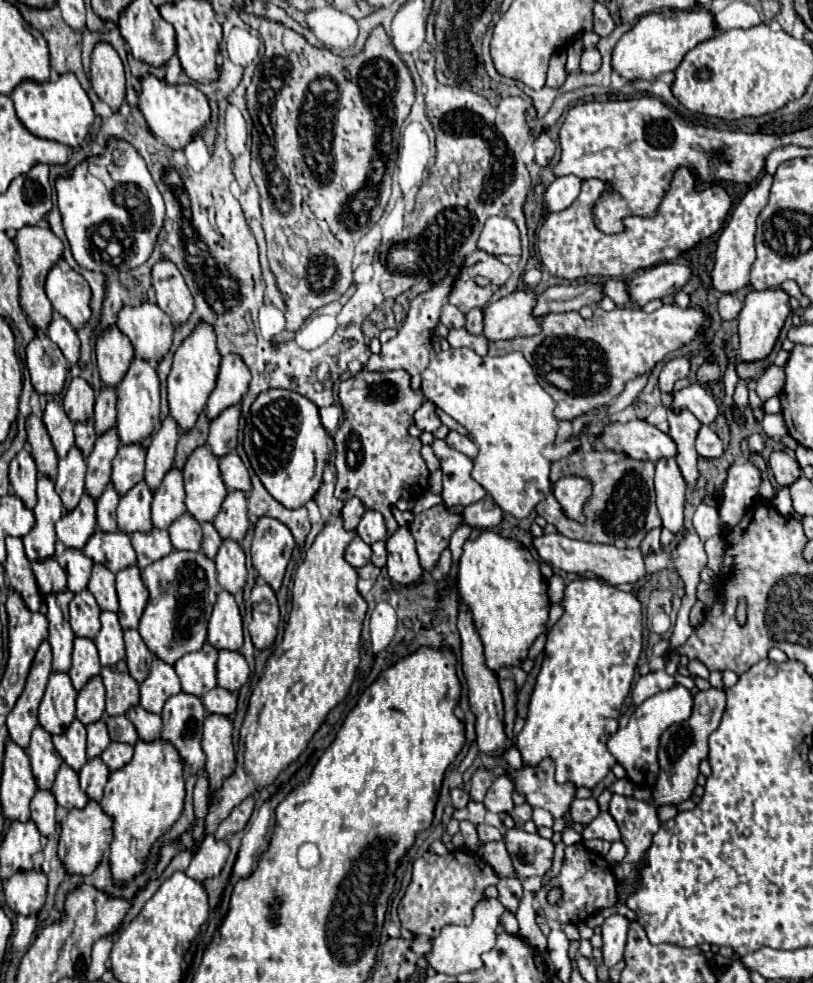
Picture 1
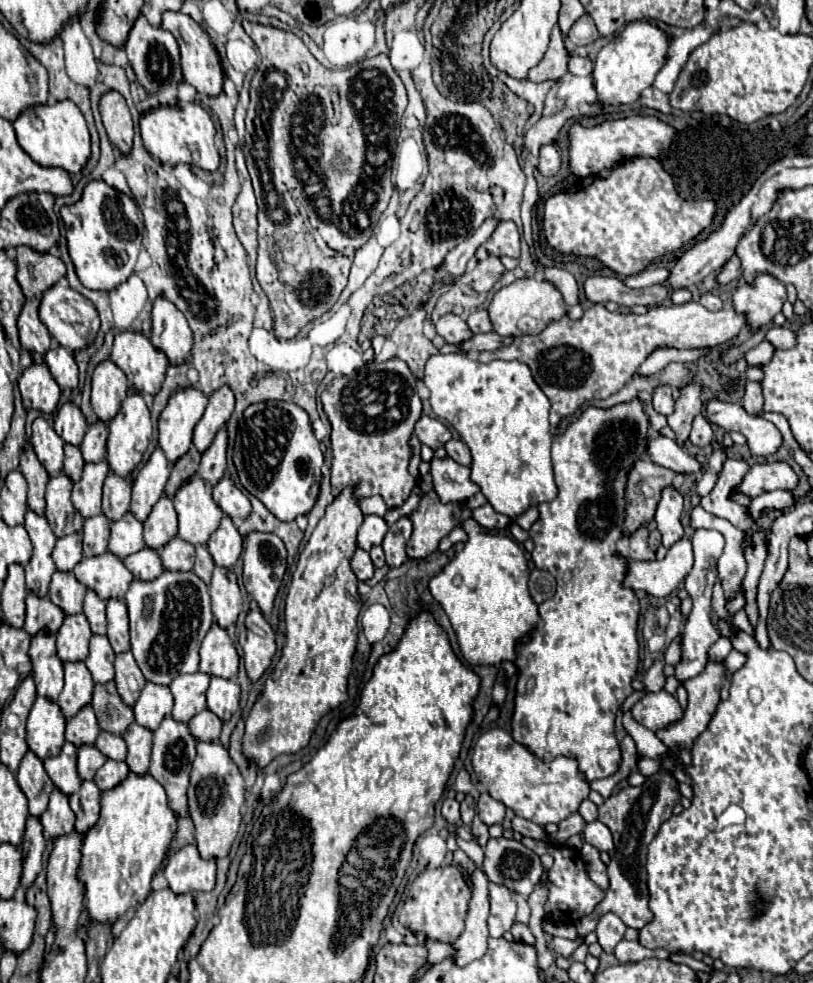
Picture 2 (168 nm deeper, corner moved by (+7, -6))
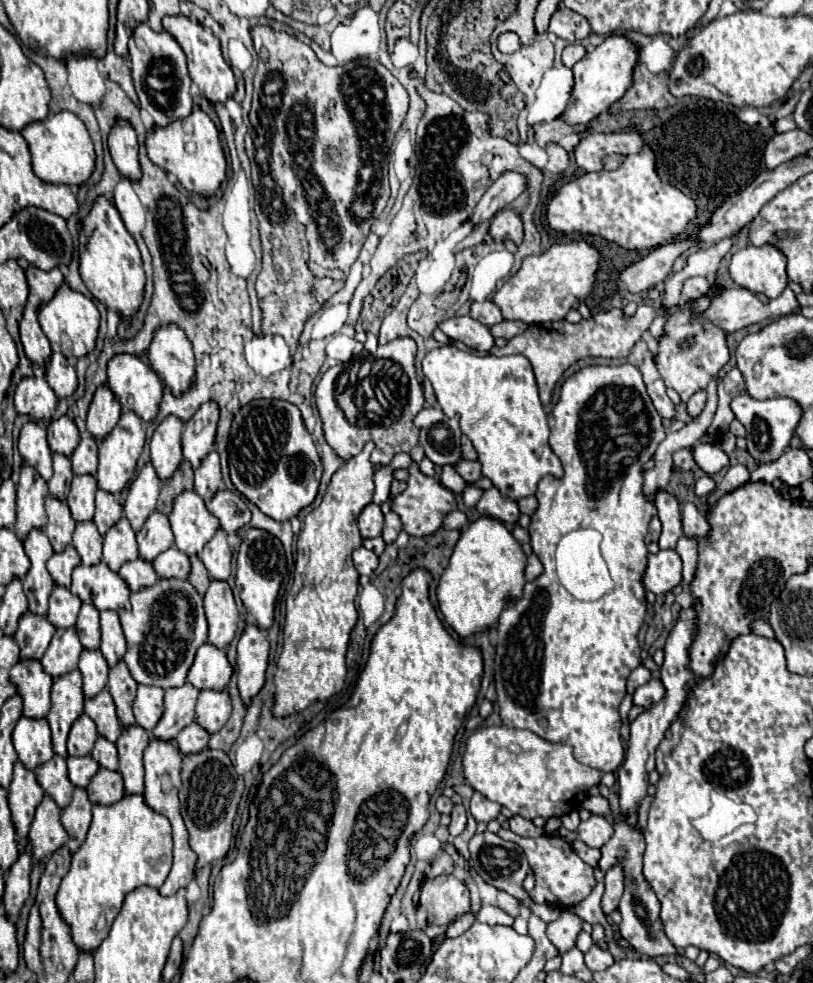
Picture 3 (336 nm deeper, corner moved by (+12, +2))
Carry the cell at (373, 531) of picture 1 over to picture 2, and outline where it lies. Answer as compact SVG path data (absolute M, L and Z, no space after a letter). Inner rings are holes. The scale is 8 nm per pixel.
M365 516L359 534L357 534L357 546L363 550L371 550L373 546L379 546L387 534L387 522L381 516Z

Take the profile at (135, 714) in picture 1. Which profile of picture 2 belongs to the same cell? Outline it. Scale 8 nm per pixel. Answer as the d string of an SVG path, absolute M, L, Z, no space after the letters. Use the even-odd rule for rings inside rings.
M133 722L125 734L123 734L125 742L127 742L127 766L131 772L135 774L145 774L149 770L149 758L151 758L151 738L153 732L139 726L137 722Z

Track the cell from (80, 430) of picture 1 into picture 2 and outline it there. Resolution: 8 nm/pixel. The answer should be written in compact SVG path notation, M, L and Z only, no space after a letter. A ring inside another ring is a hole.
M65 444L65 464L63 464L63 470L65 470L65 474L73 482L77 482L81 478L83 464L85 464L85 460L81 456L81 450L77 446L73 446L73 444Z

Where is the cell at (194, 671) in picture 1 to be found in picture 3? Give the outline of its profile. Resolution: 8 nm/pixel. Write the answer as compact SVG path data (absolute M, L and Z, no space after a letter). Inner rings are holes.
M188 682L182 688L166 690L164 716L152 730L152 736L156 736L158 740L174 740L182 728L196 720L196 698L198 690Z

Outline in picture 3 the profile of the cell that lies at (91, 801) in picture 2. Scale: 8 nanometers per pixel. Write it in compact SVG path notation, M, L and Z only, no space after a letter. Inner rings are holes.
M76 788L72 804L64 808L60 814L60 822L64 824L64 830L70 836L70 842L66 844L70 854L74 854L80 848L80 844L86 840L90 820L92 820L92 804L88 800L88 794L86 790Z

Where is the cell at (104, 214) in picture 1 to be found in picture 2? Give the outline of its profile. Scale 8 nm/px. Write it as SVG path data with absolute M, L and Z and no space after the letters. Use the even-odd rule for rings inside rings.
M91 180L83 188L79 202L61 208L61 220L65 226L69 256L85 288L111 290L133 274L137 256L141 252L145 224L131 194L115 190L105 180Z

